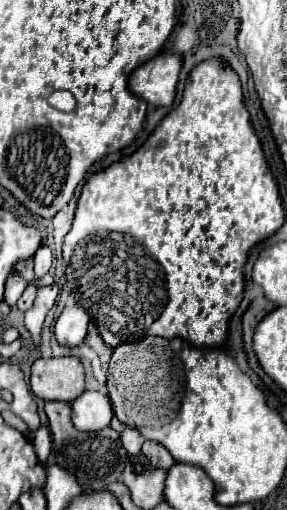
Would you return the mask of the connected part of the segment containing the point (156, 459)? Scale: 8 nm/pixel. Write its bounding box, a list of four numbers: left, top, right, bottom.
[142,441,176,469]

